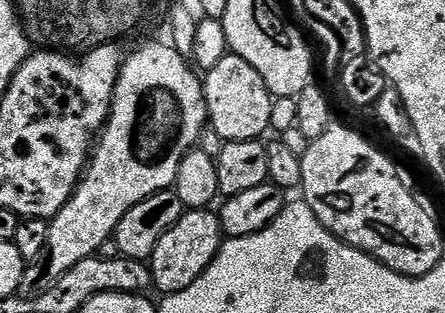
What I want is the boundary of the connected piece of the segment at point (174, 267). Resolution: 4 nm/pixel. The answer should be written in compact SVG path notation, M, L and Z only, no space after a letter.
M212 209L186 210L185 215L163 235L163 240L155 244L155 252L148 259L149 271L153 273L153 286L158 290L158 295L183 292L187 284L195 284L211 260L215 260L222 241L221 219Z

